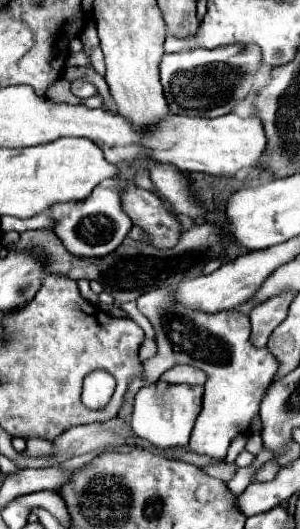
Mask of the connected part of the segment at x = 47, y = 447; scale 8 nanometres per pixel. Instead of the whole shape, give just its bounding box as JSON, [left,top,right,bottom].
[26,438,56,456]

